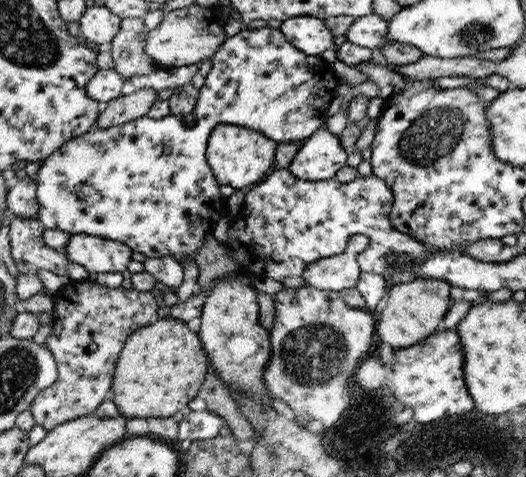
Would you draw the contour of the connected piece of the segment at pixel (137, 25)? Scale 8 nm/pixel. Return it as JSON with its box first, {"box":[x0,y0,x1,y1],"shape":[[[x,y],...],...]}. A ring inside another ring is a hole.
{"box":[111,17,160,80],"shape":[[[143,17],[121,19],[121,30],[111,40],[111,56],[114,70],[125,80],[134,75],[149,75],[160,68],[145,50],[148,36]]]}

